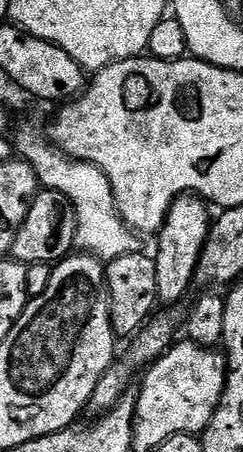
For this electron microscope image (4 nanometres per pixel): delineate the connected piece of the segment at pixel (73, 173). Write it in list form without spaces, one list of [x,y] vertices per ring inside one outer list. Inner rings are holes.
[[[24,134],[18,141],[18,154],[32,167],[43,189],[62,192],[62,196],[70,200],[76,213],[76,246],[101,260],[137,253],[141,249],[141,239],[132,227],[124,223],[123,216],[118,212],[112,185],[104,171],[98,166],[91,166],[89,162],[78,162],[47,141],[44,142],[32,142],[31,136]]]

